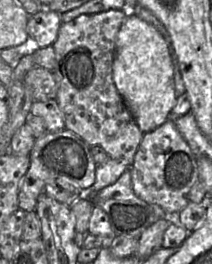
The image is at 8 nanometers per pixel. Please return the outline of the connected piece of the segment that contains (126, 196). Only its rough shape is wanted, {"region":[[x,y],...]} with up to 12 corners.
{"region":[[130,168],[91,200],[115,236],[139,238],[168,216],[134,193]]}

